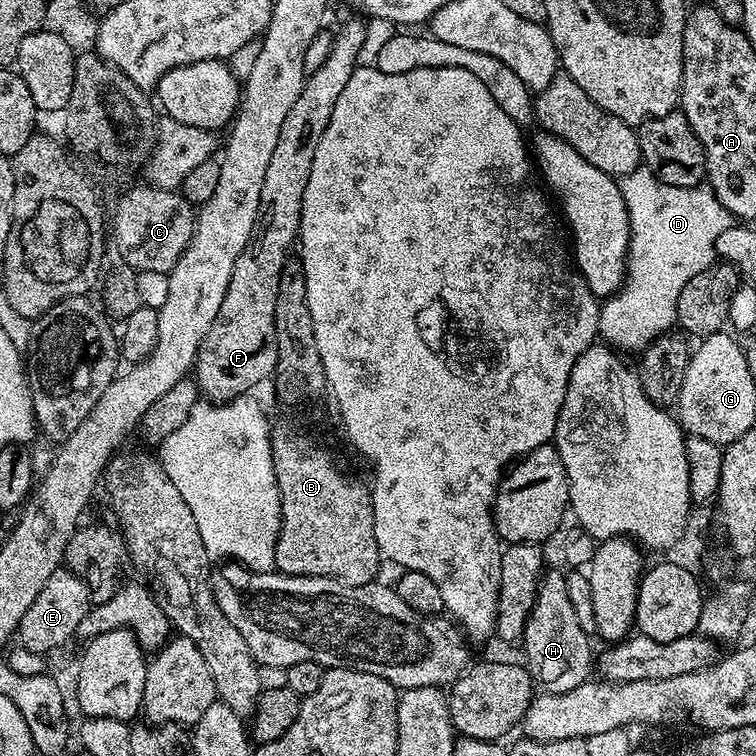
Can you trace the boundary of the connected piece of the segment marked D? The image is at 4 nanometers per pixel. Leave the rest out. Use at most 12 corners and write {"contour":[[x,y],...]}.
{"contour":[[644,166],[619,186],[630,222],[600,336],[640,350],[676,324],[682,286],[734,217],[711,188]]}

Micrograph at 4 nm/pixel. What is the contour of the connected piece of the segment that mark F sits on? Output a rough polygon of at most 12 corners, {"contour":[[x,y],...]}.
{"contour":[[363,19],[307,73],[262,178],[260,215],[194,365],[209,401],[278,362],[278,278],[318,138],[360,64]]}

